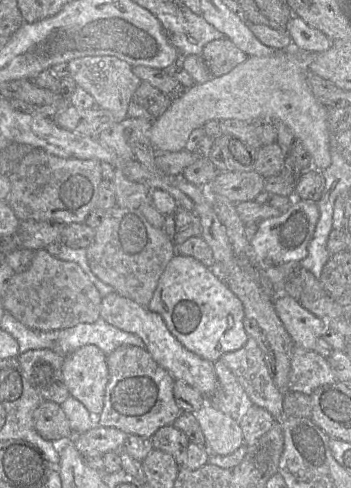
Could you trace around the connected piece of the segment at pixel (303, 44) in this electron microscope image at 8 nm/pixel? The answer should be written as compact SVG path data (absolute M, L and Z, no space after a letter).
M292 16L289 21L288 34L294 47L306 53L325 52L333 43L322 31L311 27L297 16Z

